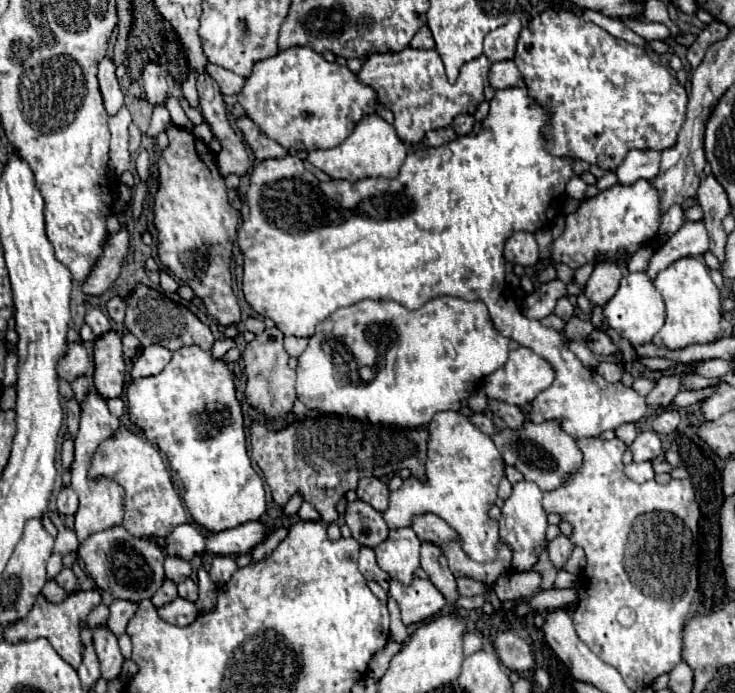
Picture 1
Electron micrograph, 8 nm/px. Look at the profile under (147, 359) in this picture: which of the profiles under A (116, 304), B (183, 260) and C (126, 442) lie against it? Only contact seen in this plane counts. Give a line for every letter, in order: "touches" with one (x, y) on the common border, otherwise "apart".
A: apart
B: apart
C: apart

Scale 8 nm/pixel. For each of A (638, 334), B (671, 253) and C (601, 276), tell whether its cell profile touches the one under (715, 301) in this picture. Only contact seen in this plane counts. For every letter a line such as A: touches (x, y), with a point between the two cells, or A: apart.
A: touches (664, 309)
B: touches (675, 261)
C: apart

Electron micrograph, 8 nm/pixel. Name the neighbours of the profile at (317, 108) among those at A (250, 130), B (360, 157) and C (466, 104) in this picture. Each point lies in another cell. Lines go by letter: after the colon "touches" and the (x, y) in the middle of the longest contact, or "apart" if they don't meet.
A: touches (266, 134)
B: touches (352, 130)
C: touches (378, 96)

